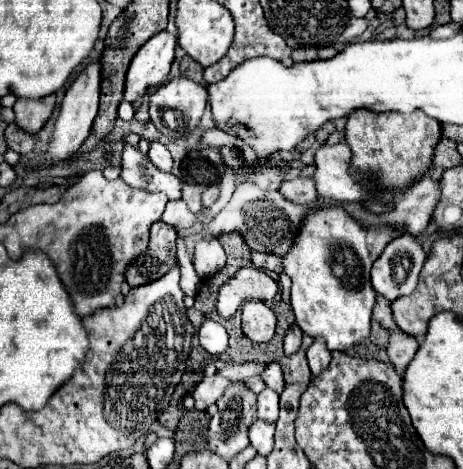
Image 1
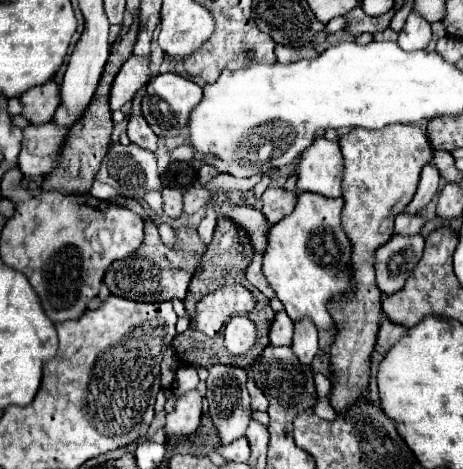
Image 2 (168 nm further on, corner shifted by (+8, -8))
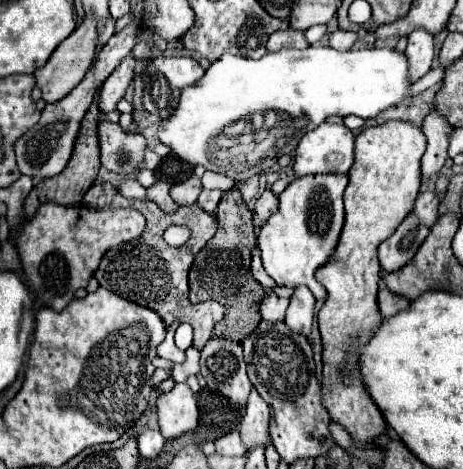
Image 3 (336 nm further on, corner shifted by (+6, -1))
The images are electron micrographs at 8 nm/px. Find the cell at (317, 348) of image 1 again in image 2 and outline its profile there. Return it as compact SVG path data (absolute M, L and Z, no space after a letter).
M300 320L294 324L294 342L292 342L292 352L298 356L298 360L304 366L310 366L316 352L318 352L318 332L312 326L310 320Z

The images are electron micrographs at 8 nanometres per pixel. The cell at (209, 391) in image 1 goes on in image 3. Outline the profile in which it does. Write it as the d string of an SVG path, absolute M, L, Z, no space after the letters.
M176 383L168 393L162 393L156 401L160 433L166 439L174 439L186 431L198 427L196 397L186 383Z

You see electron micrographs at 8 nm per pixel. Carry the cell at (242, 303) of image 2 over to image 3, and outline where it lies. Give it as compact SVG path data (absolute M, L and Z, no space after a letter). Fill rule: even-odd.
M94 183L88 193L84 195L82 201L84 207L88 209L112 209L112 207L134 207L140 213L144 213L146 217L146 229L144 233L128 243L122 243L110 251L104 253L100 267L96 269L94 277L98 279L98 283L102 287L106 287L108 291L134 301L142 307L148 307L152 311L156 311L164 325L170 327L174 321L178 323L190 323L194 329L194 347L200 351L204 347L204 343L212 337L212 329L214 325L224 317L224 307L218 301L204 301L198 305L192 305L188 299L188 271L192 265L192 259L196 257L196 253L214 237L214 233L218 231L218 221L214 215L206 213L204 209L200 209L198 205L192 207L180 207L176 213L168 215L162 213L158 209L158 205L154 205L152 201L130 201L126 197L122 197L118 193L116 187L112 187L110 183ZM168 225L186 225L192 229L192 237L188 239L186 245L182 247L170 247L164 239L162 233Z

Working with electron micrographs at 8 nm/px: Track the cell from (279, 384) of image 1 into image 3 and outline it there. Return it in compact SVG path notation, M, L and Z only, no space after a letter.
M252 389L246 405L246 413L240 423L240 437L246 449L254 449L254 445L266 447L270 443L268 435L268 421L270 421L270 407L264 403L264 399Z

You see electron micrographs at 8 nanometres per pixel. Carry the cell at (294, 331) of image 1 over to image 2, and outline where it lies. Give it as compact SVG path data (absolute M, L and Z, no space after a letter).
M278 312L270 328L270 344L292 346L292 336L294 336L294 322L288 318L286 312Z

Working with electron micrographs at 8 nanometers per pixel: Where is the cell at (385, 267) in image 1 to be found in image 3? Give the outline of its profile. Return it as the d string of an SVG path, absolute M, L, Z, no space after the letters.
M410 213L394 231L392 237L388 237L380 249L378 249L378 259L384 271L396 271L402 265L406 265L422 245L422 241L428 235L428 227L418 221L414 213Z

